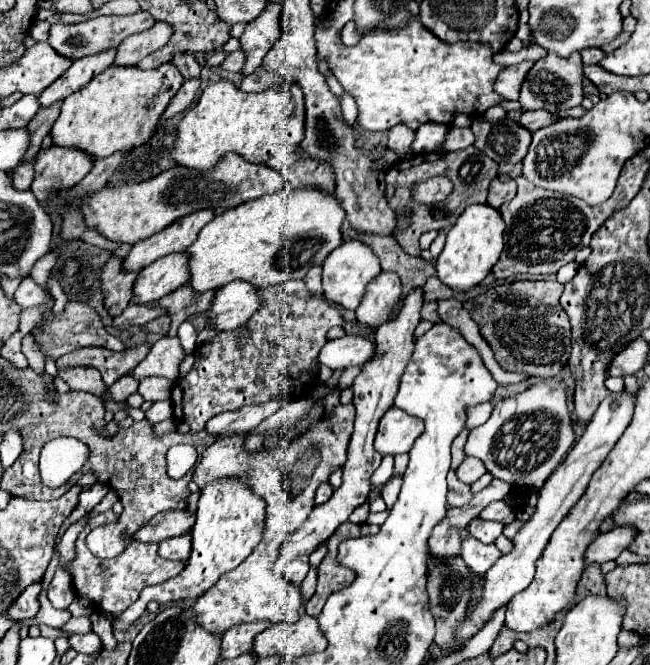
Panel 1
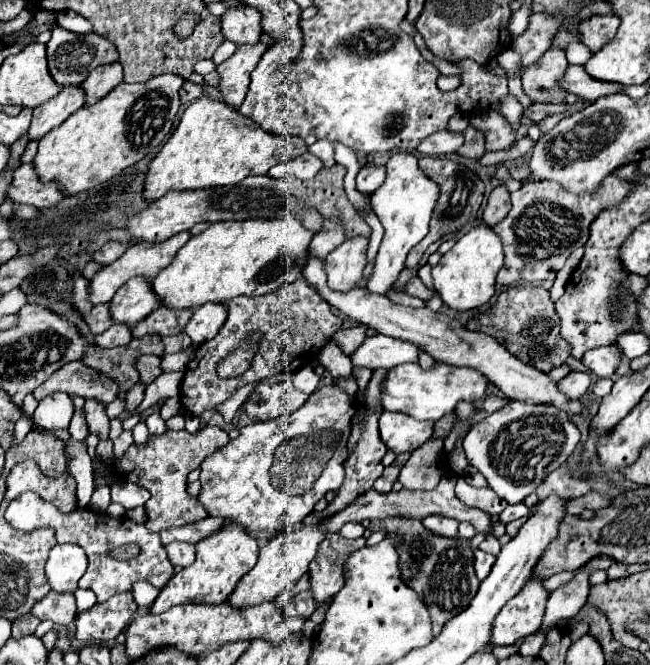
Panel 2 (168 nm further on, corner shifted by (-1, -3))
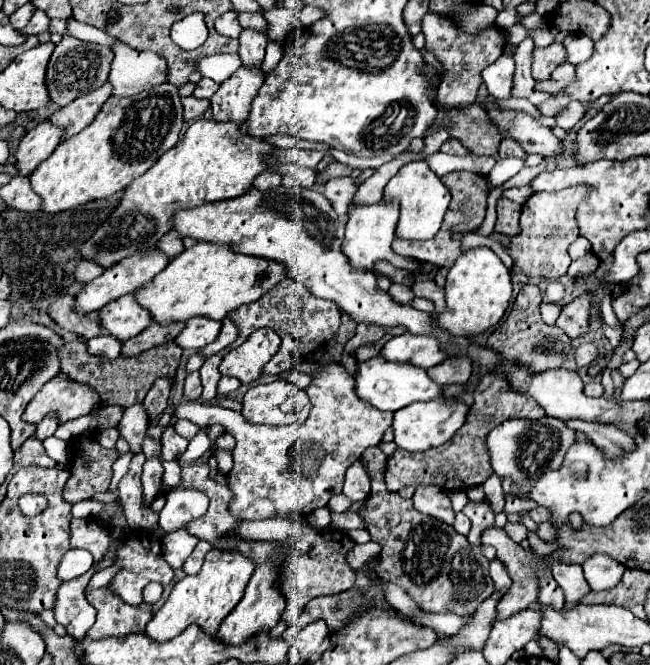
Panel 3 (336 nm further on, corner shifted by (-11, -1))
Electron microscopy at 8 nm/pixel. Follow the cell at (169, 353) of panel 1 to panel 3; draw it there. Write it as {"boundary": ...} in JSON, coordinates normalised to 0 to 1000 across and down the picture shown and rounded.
{"boundary":[[[205,609],[202,615],[192,615],[180,645],[183,645],[183,654],[198,666],[198,678],[205,684],[220,678],[220,660],[223,660],[226,642],[229,642],[226,621],[217,609]]]}

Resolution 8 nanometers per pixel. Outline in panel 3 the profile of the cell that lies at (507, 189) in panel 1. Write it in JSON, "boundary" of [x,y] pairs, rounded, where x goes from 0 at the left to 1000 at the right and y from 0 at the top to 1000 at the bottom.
{"boundary":[[[768,299],[765,302],[765,335],[762,347],[774,353],[798,353],[798,323],[802,323],[802,308],[783,302],[783,299]]]}

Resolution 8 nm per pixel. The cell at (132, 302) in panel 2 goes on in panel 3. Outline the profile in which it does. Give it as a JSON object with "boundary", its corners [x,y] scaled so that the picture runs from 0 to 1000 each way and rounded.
{"boundary":[[[202,441],[162,459],[152,468],[152,486],[165,504],[189,516],[214,504],[232,486],[232,480],[226,480],[223,465],[214,465],[214,459],[208,459],[208,447]]]}

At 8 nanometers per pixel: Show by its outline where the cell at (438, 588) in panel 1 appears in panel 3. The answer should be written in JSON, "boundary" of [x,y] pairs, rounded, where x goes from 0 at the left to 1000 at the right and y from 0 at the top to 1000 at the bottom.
{"boundary":[[[568,672],[555,690],[571,717],[571,741],[552,762],[549,774],[562,783],[571,814],[589,823],[583,847],[577,850],[577,865],[620,883],[654,922],[731,922],[737,907],[758,892],[752,844],[740,835],[740,823],[718,820],[718,808],[697,798],[694,789],[645,771],[632,750],[595,738],[589,723],[595,684],[583,672]]]}

